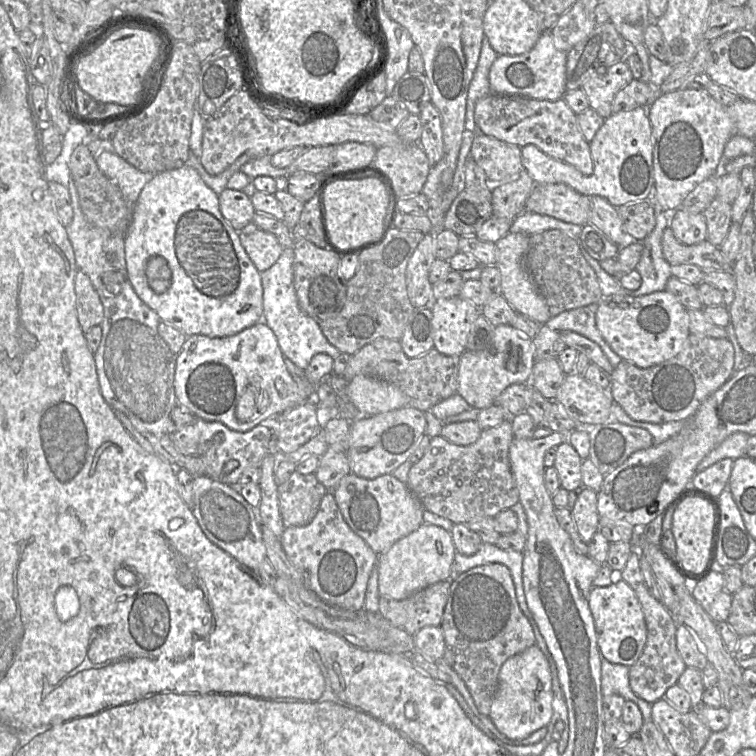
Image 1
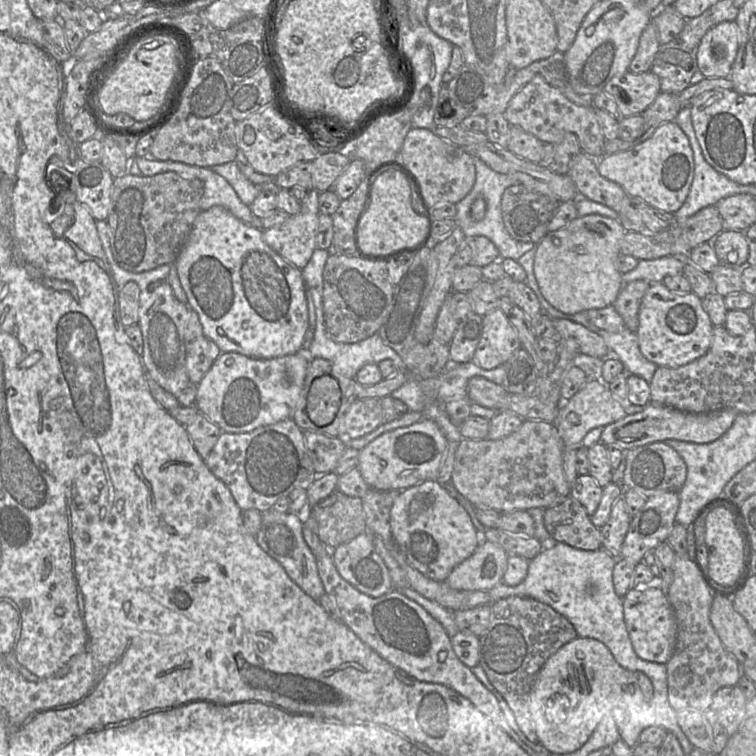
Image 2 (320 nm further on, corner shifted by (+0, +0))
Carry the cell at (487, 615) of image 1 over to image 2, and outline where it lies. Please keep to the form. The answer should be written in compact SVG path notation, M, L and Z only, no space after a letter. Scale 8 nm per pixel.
M525 596L492 602L488 627L479 636L479 666L512 710L520 731L539 744L529 710L530 692L546 660L563 645L577 638L574 626L549 605Z

